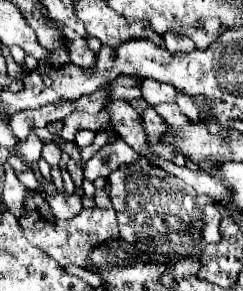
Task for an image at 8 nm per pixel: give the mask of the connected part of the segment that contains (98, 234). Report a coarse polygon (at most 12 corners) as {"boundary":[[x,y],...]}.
{"boundary":[[28,192],[24,236],[60,266],[89,264],[96,246],[120,236],[112,208],[56,220]]}

